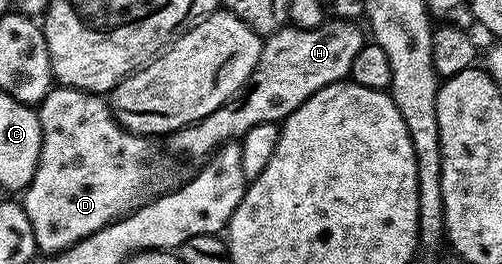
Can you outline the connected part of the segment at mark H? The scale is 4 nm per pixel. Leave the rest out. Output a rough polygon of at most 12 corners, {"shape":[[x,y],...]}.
{"shape":[[355,21],[266,36],[241,98],[169,136],[206,160],[253,125],[279,123],[346,80]]}

